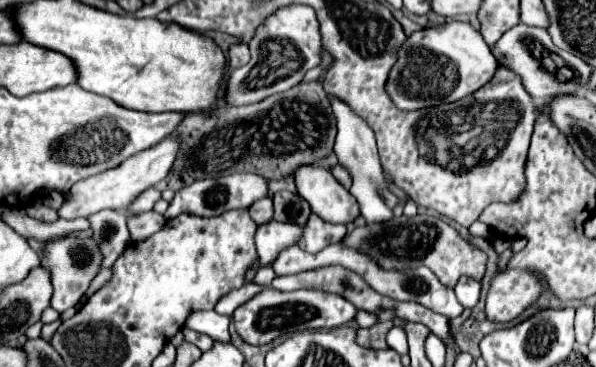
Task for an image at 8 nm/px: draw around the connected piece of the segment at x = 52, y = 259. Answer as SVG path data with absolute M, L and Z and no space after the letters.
M60 238L54 242L46 244L46 254L42 256L42 266L52 272L52 286L54 286L54 296L52 296L52 308L56 312L64 312L68 308L74 308L80 298L84 296L86 288L90 286L92 278L98 274L102 262L102 254L98 250L98 244L92 238Z

